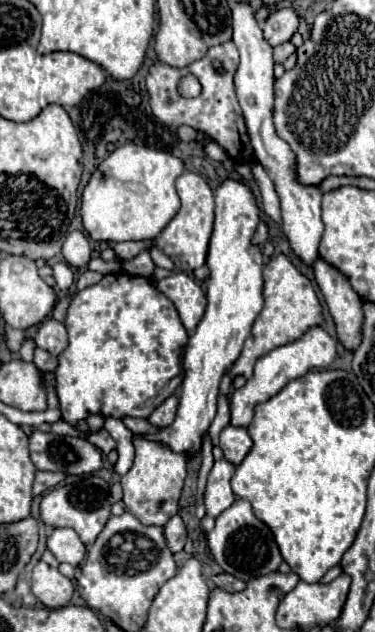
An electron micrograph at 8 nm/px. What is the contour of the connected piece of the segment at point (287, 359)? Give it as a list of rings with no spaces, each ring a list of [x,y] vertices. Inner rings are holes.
[[[315,326],[315,328],[307,330],[299,340],[283,344],[283,346],[271,350],[269,354],[261,356],[257,360],[255,372],[247,380],[247,384],[243,388],[235,390],[231,394],[231,398],[229,398],[229,410],[231,410],[231,422],[229,424],[231,426],[239,426],[239,428],[247,428],[251,424],[255,404],[273,398],[287,382],[291,382],[295,378],[301,378],[309,370],[327,368],[335,360],[335,356],[337,356],[337,352],[335,352],[335,340],[321,326]]]

